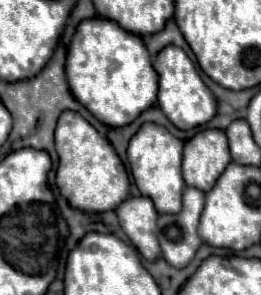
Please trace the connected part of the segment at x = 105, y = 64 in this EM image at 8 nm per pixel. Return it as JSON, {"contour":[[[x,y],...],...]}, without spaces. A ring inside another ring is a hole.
{"contour":[[[101,16],[79,22],[69,44],[65,74],[73,96],[107,126],[133,122],[157,100],[157,74],[143,40]]]}

